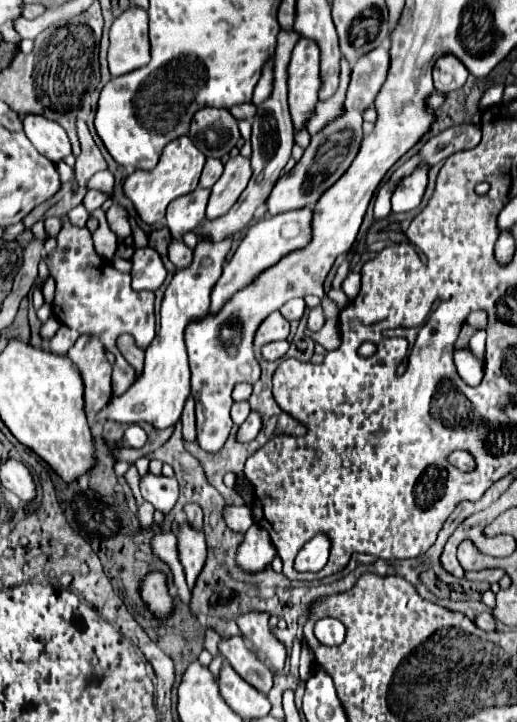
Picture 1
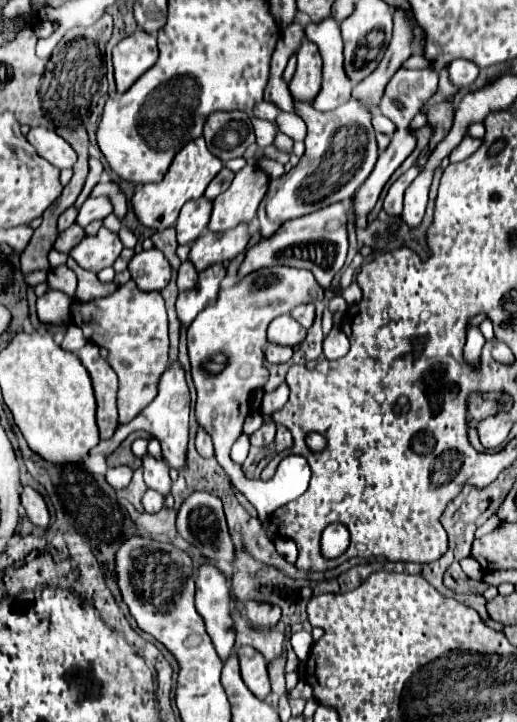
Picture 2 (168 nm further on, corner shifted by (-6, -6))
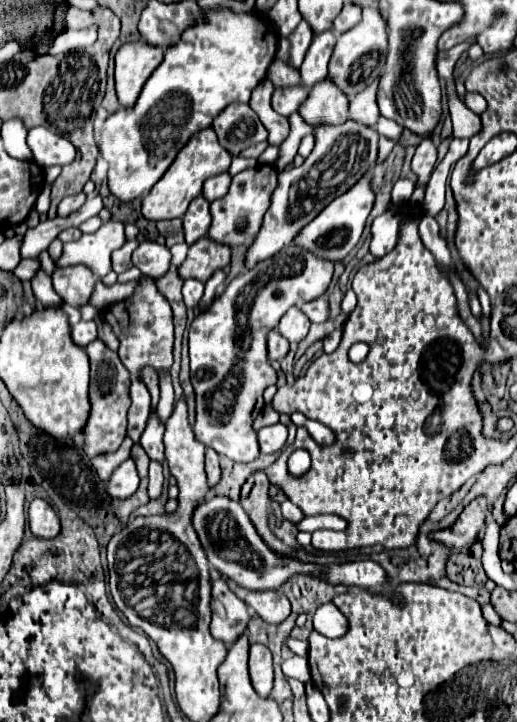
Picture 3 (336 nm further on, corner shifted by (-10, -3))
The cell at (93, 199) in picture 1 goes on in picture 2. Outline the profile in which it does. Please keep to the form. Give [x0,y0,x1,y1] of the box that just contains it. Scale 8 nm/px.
[77,197,113,227]

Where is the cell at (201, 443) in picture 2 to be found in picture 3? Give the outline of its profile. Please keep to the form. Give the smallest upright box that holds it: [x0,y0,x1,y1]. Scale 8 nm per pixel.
[205,448,221,490]

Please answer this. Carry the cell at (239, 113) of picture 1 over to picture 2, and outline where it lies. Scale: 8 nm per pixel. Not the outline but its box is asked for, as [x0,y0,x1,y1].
[253,101,279,121]

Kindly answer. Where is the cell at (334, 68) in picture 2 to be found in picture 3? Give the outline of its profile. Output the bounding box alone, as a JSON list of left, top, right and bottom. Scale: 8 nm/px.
[299,80,349,128]

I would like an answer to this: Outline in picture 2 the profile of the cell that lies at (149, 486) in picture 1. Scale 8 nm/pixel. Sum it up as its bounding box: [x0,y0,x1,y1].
[143,455,171,497]

